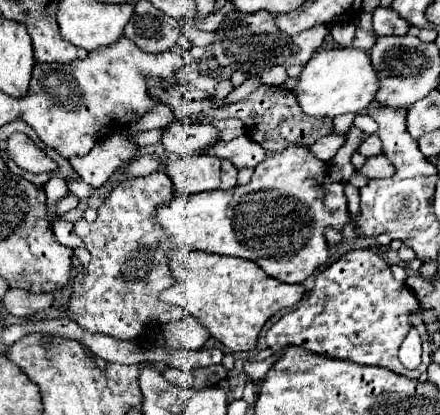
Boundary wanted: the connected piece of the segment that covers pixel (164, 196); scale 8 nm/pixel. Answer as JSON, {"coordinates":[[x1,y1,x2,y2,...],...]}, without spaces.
{"coordinates":[[161,170,149,177,121,181,99,207,99,215,93,223,85,219,75,223,75,233,85,241,91,261,87,269,77,267,73,295,67,307,67,317,71,321,89,333,141,341,149,325,157,329,185,315,181,307,159,301,159,293,175,285,167,253,177,249,177,245,157,223,155,211,171,201,173,191,173,181]]}

